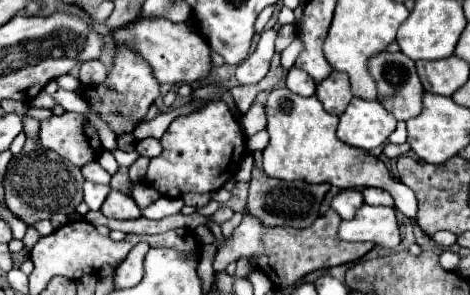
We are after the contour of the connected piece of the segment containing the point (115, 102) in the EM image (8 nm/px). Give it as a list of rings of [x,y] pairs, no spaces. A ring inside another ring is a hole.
[[[115,46],[115,58],[113,58],[113,68],[107,74],[105,82],[99,86],[85,86],[83,90],[83,100],[89,104],[89,110],[105,120],[109,128],[115,132],[115,136],[123,136],[135,130],[139,122],[143,122],[149,106],[159,98],[161,86],[157,78],[151,72],[151,66],[135,54],[129,46]]]

